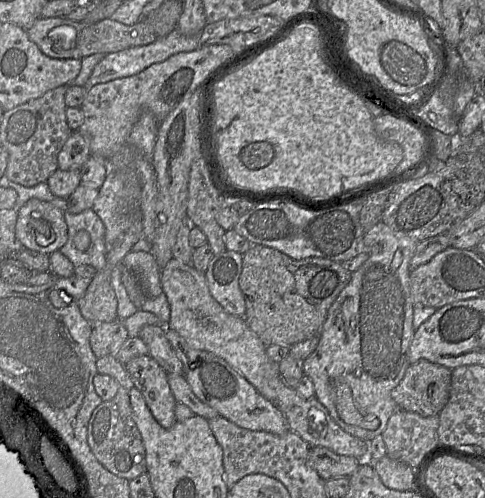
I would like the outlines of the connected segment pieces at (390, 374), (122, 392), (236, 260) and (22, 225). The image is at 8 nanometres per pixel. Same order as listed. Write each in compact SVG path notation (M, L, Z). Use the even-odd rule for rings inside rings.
M377 223L376 225L372 226L369 230L364 232L363 242L369 248L369 258L356 271L352 272L352 276L349 283L340 292L340 294L337 296L335 301L330 306L326 318L319 330L319 333L317 334L319 337L317 348L313 351L311 355L309 355L305 360L303 360L303 371L304 375L308 376L313 382L315 398L327 409L335 423L346 433L359 439L362 439L363 441L369 442L374 437L382 434L382 432L386 428L390 416L398 410L398 406L393 400L391 393L393 389L400 383L405 374L406 369L410 365L408 360L408 349L414 335L414 329L412 324L414 307L410 294L410 261L414 255L416 245L420 241L414 240L413 238L403 234L402 232L395 231L391 227L385 225L384 223ZM334 380L343 380L345 383L348 384L348 386L351 389L352 396L356 403L357 408L365 417L365 420L374 421L374 424L377 423L376 429L366 429L359 426L349 425L346 424L339 417L335 405L334 388L332 386L332 382Z
M114 355L97 359L97 369L98 373L117 379L119 389L113 399L103 401L93 411L88 425L88 444L102 465L115 475L130 481L147 472L146 450L130 402L130 391L134 387L134 382L125 365Z
M224 250L214 254L205 276L211 295L230 314L245 317L246 302L239 285L243 254Z
M31 198L18 211L15 235L25 248L50 255L68 240L64 212L50 202Z

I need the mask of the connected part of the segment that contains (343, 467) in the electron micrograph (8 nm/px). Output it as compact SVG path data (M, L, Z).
M310 447L309 465L325 481L337 477L350 478L361 462L353 456L338 455L325 447Z

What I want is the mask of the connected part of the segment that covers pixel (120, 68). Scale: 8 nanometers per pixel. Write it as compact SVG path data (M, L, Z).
M176 28L150 44L106 54L93 68L85 87L90 89L97 84L136 75L174 54L191 52L200 46L202 44L199 41L199 35L186 36Z

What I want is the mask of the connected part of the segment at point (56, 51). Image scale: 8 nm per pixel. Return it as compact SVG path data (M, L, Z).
M40 17L26 31L43 54L55 59L70 59L84 26L66 17Z

